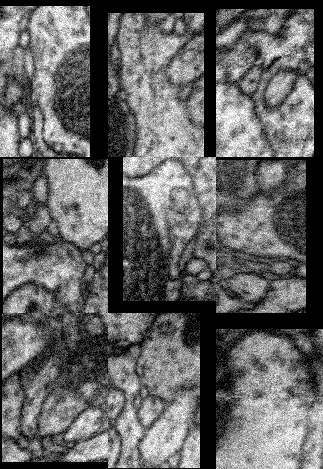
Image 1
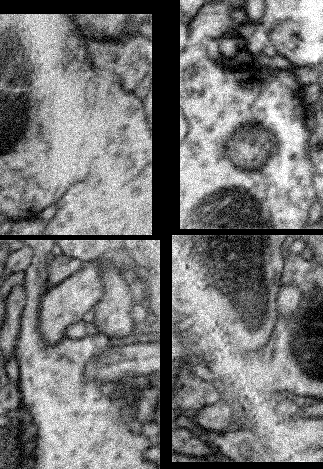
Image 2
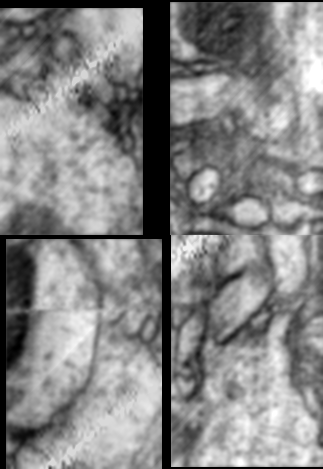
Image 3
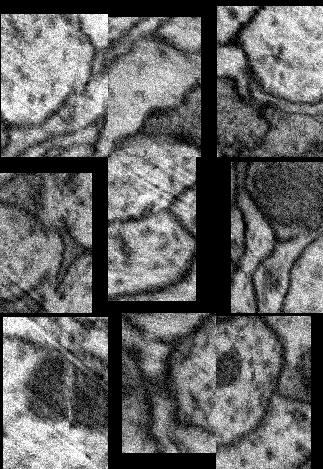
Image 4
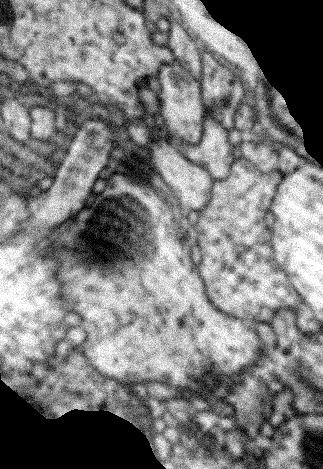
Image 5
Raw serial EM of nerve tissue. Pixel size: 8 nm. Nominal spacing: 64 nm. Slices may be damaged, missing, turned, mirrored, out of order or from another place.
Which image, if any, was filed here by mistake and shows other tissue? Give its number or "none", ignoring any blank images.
4

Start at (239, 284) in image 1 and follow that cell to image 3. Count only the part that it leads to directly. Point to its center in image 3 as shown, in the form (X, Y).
(285, 211)

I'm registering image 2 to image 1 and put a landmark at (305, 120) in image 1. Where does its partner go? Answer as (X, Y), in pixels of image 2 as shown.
(215, 101)

